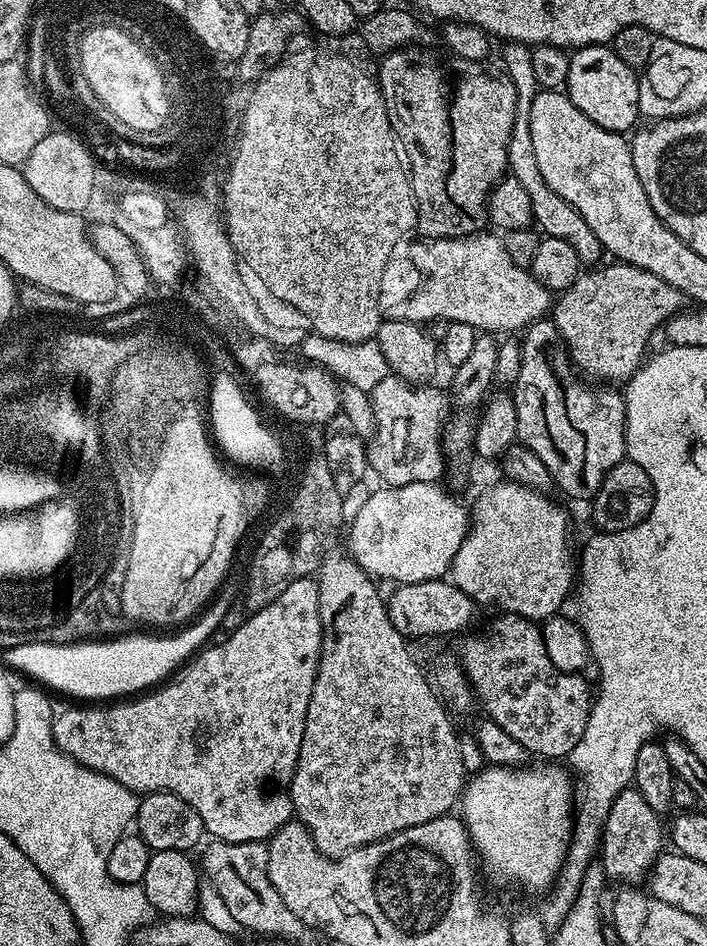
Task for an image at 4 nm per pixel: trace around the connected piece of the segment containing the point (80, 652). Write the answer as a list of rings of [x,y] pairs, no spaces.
[[[167,634],[132,635],[81,644],[33,640],[5,649],[3,665],[38,680],[36,682],[45,689],[52,688],[74,698],[82,698],[84,702],[104,702],[127,697],[124,696],[126,694],[132,696],[163,683],[168,674],[173,675],[192,656],[188,650],[174,650],[172,639]]]

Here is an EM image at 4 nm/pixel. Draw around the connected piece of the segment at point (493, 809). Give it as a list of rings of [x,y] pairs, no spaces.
[[[540,762],[537,764],[540,764],[537,766],[537,768],[532,768],[533,766],[521,766],[519,768],[504,768],[501,766],[484,766],[484,769],[482,769],[481,772],[478,773],[477,776],[473,778],[473,780],[471,777],[471,779],[469,779],[467,781],[467,783],[465,783],[463,793],[462,793],[462,795],[458,801],[459,815],[463,819],[464,827],[468,829],[468,836],[470,839],[472,839],[472,846],[473,846],[475,855],[478,857],[479,863],[482,865],[482,868],[483,868],[482,863],[484,863],[485,870],[488,871],[489,874],[492,875],[494,879],[501,880],[502,885],[504,885],[504,886],[509,886],[511,884],[511,882],[514,881],[514,879],[527,881],[528,884],[532,884],[533,886],[543,886],[543,884],[547,883],[549,878],[551,878],[552,873],[554,873],[554,871],[556,870],[556,866],[560,862],[560,856],[562,854],[565,854],[563,851],[563,846],[564,846],[563,839],[565,839],[567,837],[568,814],[569,814],[569,812],[572,811],[572,809],[574,809],[574,802],[572,802],[572,788],[573,788],[573,792],[574,792],[574,780],[573,780],[573,777],[570,775],[569,769],[567,767],[564,767],[565,769],[559,768],[561,766],[559,763],[556,763],[556,762]]]

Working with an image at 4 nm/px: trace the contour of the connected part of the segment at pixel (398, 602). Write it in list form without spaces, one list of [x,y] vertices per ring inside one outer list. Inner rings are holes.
[[[441,578],[402,584],[391,589],[392,597],[386,600],[390,622],[405,638],[412,636],[448,636],[451,632],[463,633],[472,615],[478,611],[471,596],[467,596],[458,586],[454,586],[451,579]]]

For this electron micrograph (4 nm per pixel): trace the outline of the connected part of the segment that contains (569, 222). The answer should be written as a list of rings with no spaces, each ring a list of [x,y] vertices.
[[[505,43],[504,48],[504,68],[503,71],[512,79],[517,90],[517,112],[516,121],[513,124],[513,132],[510,134],[509,154],[508,154],[508,172],[526,189],[526,194],[530,194],[530,206],[532,207],[532,218],[535,227],[539,229],[544,236],[553,236],[562,238],[562,242],[570,242],[578,254],[581,265],[592,266],[597,263],[596,260],[602,256],[602,249],[598,242],[598,234],[586,226],[586,218],[566,202],[550,186],[546,186],[546,178],[542,178],[542,170],[538,170],[538,158],[534,158],[534,141],[530,138],[530,106],[532,99],[537,94],[536,79],[534,78],[534,65],[531,62],[532,48],[526,44]]]

